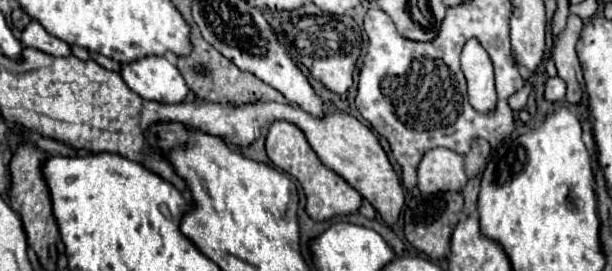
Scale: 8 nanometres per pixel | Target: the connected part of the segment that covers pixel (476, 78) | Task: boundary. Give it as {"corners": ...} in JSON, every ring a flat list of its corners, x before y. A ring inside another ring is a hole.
{"corners":[[477,39,467,41,467,45,463,47,461,69,467,79,469,103,481,113,491,111,497,101,494,68,489,55,485,53,484,47,479,45]]}

